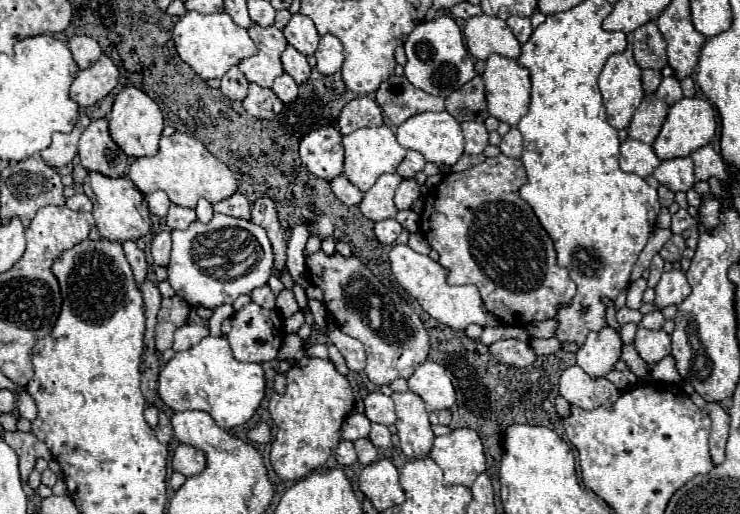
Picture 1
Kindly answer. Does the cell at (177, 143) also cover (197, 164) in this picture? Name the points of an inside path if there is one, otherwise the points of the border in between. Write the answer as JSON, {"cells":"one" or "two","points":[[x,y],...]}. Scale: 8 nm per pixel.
{"cells":"one","points":[[187,152]]}

